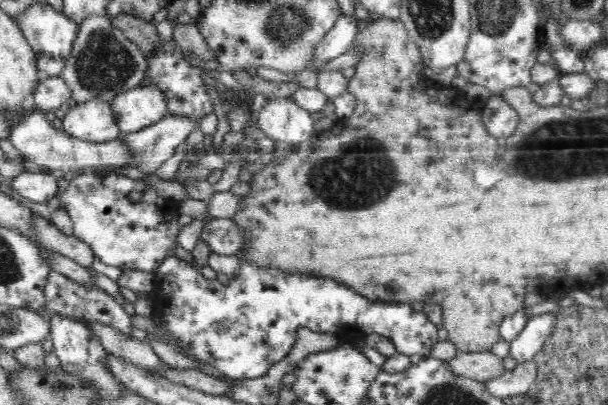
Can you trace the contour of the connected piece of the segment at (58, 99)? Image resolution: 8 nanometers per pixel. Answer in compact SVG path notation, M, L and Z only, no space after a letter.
M59 75L42 80L36 93L33 93L32 107L41 112L59 109L63 103L71 101L72 92L70 86Z

